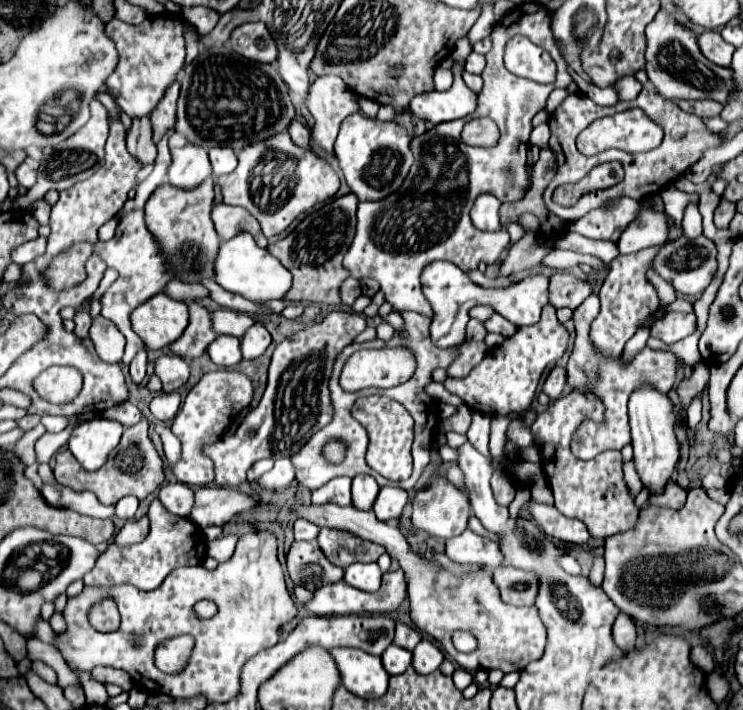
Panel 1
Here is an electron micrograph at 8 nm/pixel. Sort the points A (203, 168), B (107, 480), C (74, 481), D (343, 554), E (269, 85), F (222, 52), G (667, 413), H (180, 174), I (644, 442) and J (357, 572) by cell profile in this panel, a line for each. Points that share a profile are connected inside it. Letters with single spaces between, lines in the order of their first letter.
A H
B C
D
E F
G I
J

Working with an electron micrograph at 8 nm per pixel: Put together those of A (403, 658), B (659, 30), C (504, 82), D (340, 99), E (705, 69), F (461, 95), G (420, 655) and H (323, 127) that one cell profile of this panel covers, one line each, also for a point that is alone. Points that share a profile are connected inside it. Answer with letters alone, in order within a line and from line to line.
A
B E
C
D H
F
G

